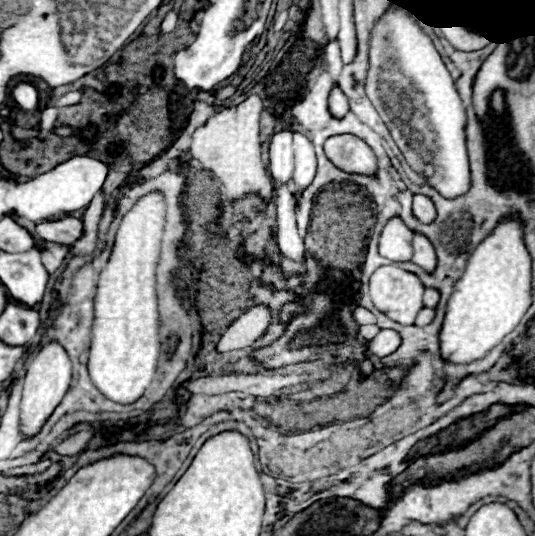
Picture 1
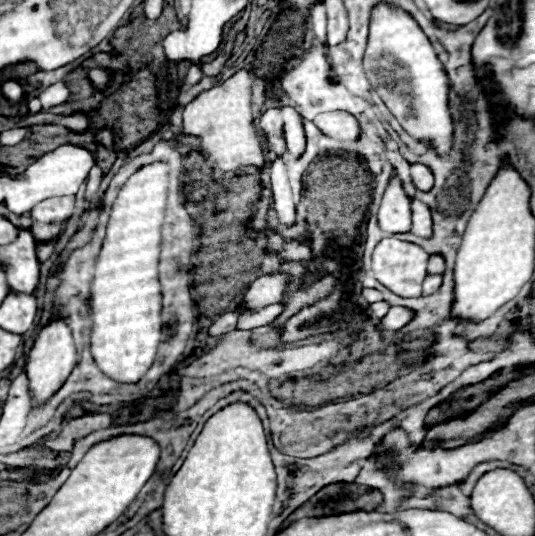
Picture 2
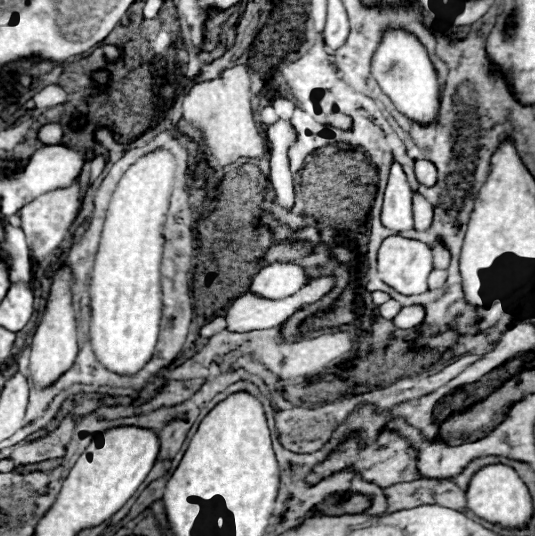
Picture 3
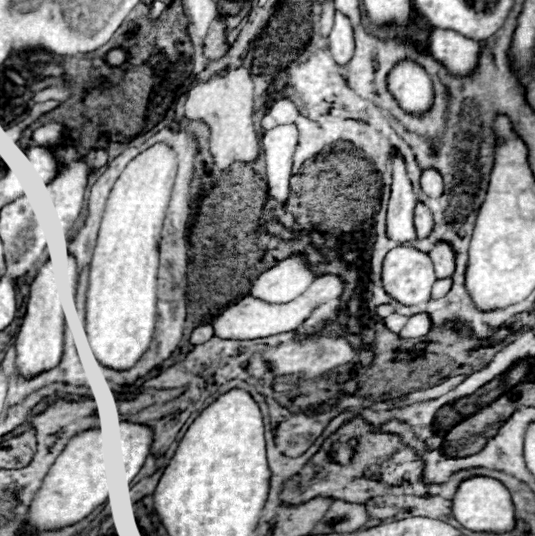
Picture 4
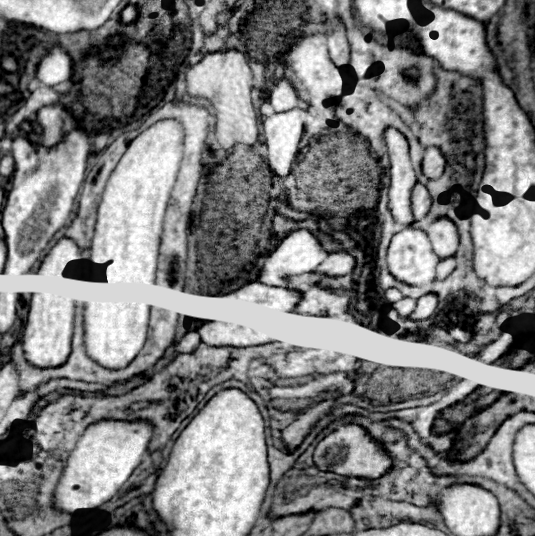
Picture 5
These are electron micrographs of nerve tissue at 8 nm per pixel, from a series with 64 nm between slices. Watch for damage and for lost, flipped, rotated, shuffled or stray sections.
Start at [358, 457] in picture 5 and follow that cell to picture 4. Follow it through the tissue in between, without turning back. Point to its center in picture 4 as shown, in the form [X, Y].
[343, 451]

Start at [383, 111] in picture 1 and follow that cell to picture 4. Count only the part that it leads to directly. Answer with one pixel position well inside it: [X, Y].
[409, 84]

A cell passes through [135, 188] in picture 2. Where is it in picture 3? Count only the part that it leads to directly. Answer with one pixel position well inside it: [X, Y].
[126, 276]

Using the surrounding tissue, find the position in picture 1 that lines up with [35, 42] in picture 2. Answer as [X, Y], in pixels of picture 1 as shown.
[47, 51]

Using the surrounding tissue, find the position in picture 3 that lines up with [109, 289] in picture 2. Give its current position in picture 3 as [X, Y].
[109, 289]

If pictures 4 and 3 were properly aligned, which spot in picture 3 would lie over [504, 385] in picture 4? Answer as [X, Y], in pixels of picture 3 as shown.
[509, 367]

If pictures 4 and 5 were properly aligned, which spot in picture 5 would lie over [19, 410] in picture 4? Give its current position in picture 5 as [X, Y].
[29, 411]

